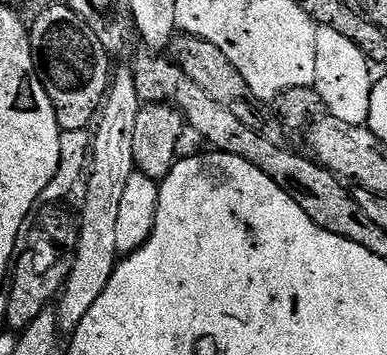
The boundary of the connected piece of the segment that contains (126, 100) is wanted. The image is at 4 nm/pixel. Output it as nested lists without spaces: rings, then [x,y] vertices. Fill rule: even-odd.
[[[116,67],[93,128],[89,171],[85,176],[87,193],[83,196],[83,216],[81,212],[78,217],[79,241],[73,258],[73,270],[69,270],[69,278],[57,297],[59,327],[67,334],[75,331],[81,318],[89,314],[89,306],[93,306],[93,302],[101,298],[101,290],[105,290],[121,256],[117,250],[117,213],[121,207],[125,182],[129,182],[132,173],[137,170],[133,158],[133,130],[140,107],[141,101],[130,67]]]

